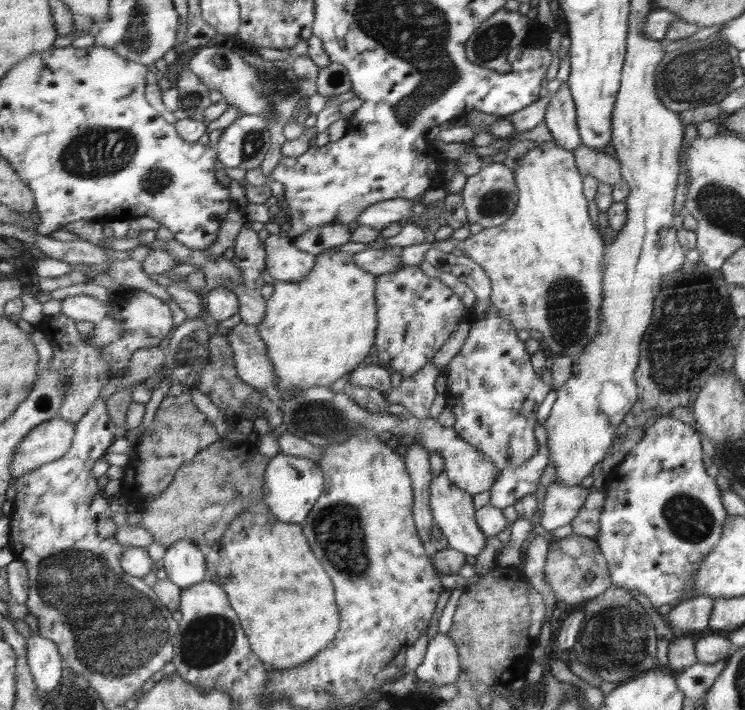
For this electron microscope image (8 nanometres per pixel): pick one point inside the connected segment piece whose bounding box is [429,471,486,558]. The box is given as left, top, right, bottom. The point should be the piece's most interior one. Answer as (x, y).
(453, 510)

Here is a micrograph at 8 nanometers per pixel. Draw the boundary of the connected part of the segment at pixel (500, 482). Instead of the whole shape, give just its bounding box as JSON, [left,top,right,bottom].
[489,444,549,509]

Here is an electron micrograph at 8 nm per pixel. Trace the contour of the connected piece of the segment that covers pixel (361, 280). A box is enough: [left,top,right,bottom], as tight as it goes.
[257,248,378,395]

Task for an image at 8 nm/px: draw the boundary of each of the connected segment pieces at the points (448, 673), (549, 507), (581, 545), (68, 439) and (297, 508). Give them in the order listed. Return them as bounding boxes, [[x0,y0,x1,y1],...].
[[415,633,460,686],[540,482,593,531],[545,534,614,604],[13,418,77,480],[263,453,324,523]]

